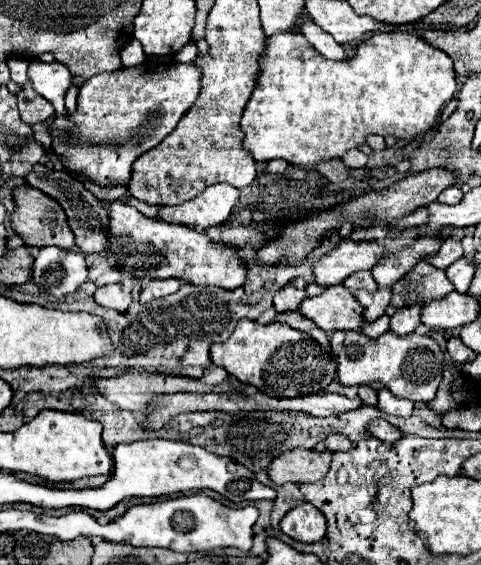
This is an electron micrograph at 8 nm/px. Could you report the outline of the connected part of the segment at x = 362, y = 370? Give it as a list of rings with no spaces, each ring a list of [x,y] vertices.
[[[348,332],[342,348],[338,350],[338,380],[344,386],[382,382],[398,398],[430,402],[436,396],[438,384],[442,380],[440,364],[444,364],[442,350],[430,336],[418,336],[414,332],[396,336],[392,332],[384,332],[380,338],[372,340],[362,332]]]

